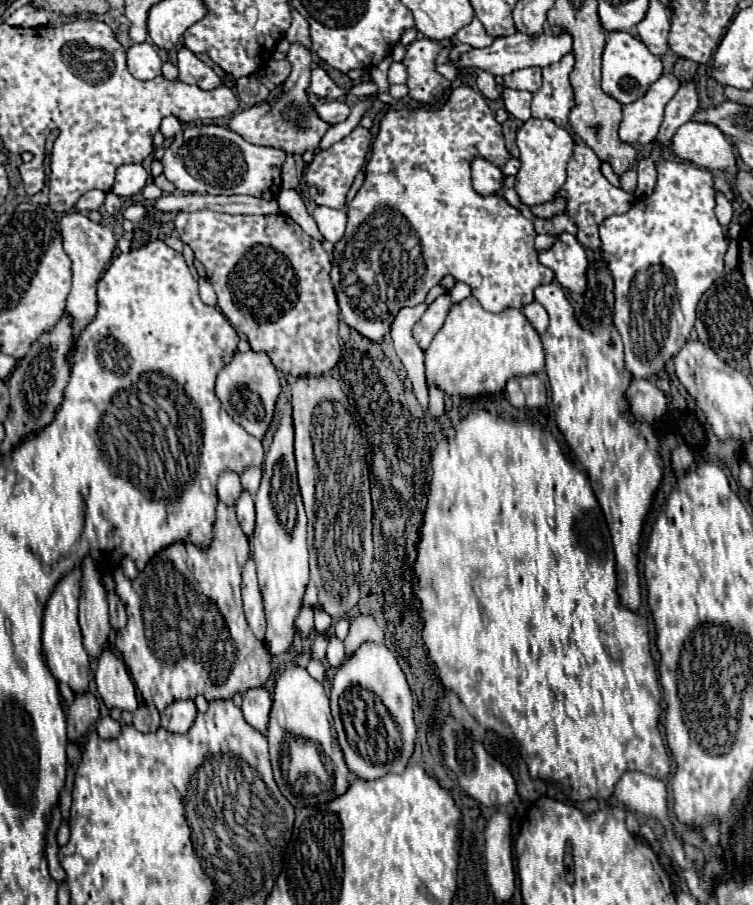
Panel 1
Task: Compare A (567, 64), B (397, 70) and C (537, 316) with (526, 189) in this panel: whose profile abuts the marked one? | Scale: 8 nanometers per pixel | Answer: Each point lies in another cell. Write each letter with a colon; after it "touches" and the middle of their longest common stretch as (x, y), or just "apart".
A: touches (550, 120)
B: apart
C: apart

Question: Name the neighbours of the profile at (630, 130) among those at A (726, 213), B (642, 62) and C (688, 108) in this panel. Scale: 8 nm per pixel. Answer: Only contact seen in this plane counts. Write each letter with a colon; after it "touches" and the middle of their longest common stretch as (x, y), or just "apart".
A: apart
B: touches (646, 92)
C: touches (664, 110)

